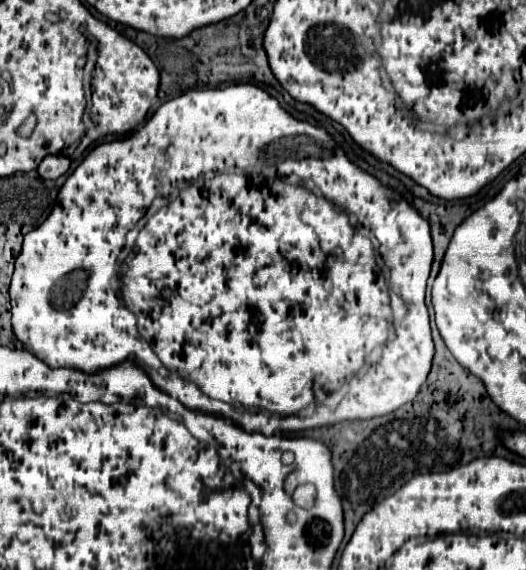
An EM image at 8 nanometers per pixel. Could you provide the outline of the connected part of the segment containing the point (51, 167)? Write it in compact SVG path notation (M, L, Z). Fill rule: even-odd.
M49 154L39 164L37 172L39 172L41 178L57 180L59 176L63 176L69 170L69 164L71 164L71 160L67 156L63 156L63 154Z

